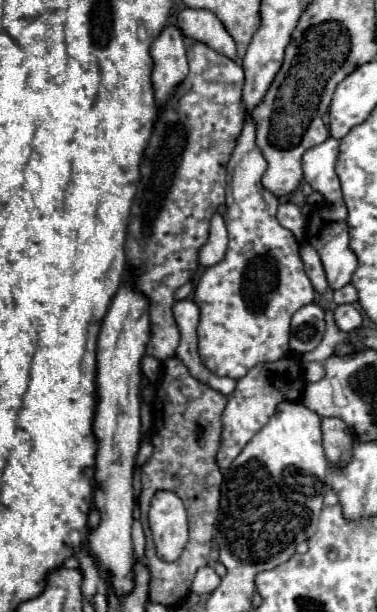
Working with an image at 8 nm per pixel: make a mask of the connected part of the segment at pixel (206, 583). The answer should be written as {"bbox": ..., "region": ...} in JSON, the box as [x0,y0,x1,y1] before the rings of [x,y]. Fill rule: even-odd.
{"bbox":[191,566,221,594],"region":[[[203,566],[197,570],[191,584],[191,591],[197,594],[211,594],[219,586],[221,578],[215,574],[211,566]]]}

